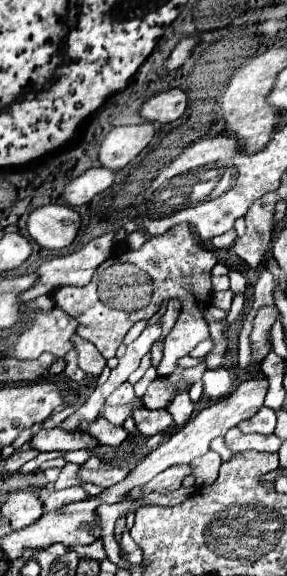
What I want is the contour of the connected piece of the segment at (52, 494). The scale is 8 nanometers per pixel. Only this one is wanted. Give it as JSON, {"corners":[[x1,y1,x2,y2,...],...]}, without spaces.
{"corners":[[69,487,69,489,63,489,63,491,57,491,57,489,41,489,39,491,39,499,43,501,43,507,45,511,53,511,53,509,61,509,69,503,75,503,79,499,87,499,89,495,81,489,81,487]]}

